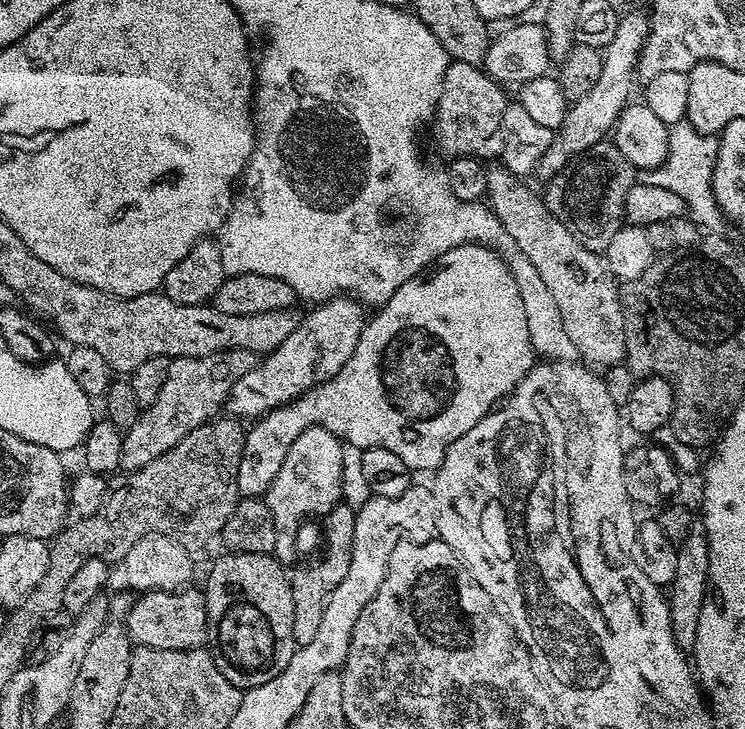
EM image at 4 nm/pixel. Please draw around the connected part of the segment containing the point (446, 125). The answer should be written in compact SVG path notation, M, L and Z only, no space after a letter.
M457 59L449 63L440 84L436 115L430 124L432 140L442 155L447 158L475 156L477 160L492 162L503 153L504 115L510 103L503 90L502 84L487 75L483 67Z

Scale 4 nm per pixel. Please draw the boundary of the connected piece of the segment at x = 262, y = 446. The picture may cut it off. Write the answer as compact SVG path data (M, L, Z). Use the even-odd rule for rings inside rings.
M463 244L450 250L445 256L440 257L435 266L429 267L420 275L410 278L405 284L398 286L396 293L377 312L380 313L373 320L371 317L365 323L358 346L354 346L354 354L350 354L346 366L342 366L342 370L338 370L338 374L334 374L334 378L327 380L325 384L320 384L317 388L311 388L308 393L299 396L291 404L283 404L280 408L259 417L253 423L256 425L247 429L242 450L242 462L238 462L238 490L241 497L263 497L274 482L274 478L286 458L286 450L292 445L294 438L298 438L298 434L302 434L302 430L313 426L330 430L344 444L353 444L361 449L391 450L393 454L398 454L398 458L402 458L402 462L406 462L406 466L411 468L413 473L420 474L420 472L428 471L431 473L440 467L442 458L450 445L458 438L462 438L462 434L466 434L466 430L470 430L470 426L474 426L483 416L487 416L489 412L493 411L494 405L512 393L517 384L522 382L522 378L534 366L530 326L526 326L526 306L522 302L518 282L512 276L508 261L482 244Z

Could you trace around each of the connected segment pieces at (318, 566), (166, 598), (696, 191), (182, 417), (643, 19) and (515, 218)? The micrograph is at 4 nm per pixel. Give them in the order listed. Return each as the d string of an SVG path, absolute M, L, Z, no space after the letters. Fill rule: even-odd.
M346 503L335 504L328 512L324 513L324 549L320 552L317 560L304 564L301 568L293 567L290 572L292 585L292 601L294 602L294 638L297 645L310 642L318 625L322 623L322 614L326 610L326 602L330 594L346 578L346 570L350 570L352 561L352 547L354 546L354 522L356 521L357 509Z
M185 586L174 592L145 592L132 602L124 627L133 645L154 650L182 650L199 648L208 639L206 602L199 587Z
M680 121L669 127L669 151L664 163L653 169L639 169L637 179L639 183L650 186L660 186L663 189L671 190L678 194L684 202L689 218L699 227L719 233L726 221L723 212L718 207L713 196L712 170L716 165L717 146L719 141L710 134L697 131L687 121Z
M246 350L215 352L209 356L175 357L168 365L168 377L166 382L162 382L162 390L158 390L158 398L154 398L154 402L141 411L134 426L126 429L122 442L121 469L124 472L133 472L146 466L146 462L154 462L154 458L178 446L178 442L182 442L186 434L217 419L227 405L234 382L238 382L242 374L250 374L257 363L257 353Z
M625 11L621 15L618 31L608 43L607 48L603 49L602 74L598 77L594 90L590 90L590 94L575 100L569 107L562 126L553 135L551 146L540 159L539 175L544 175L544 178L555 176L590 146L605 139L616 127L621 112L633 99L632 87L638 84L636 64L640 60L642 46L648 41L648 22L649 17L645 13L643 16L640 12L627 13Z
M493 163L488 168L487 203L504 224L506 234L514 238L518 250L534 262L534 270L546 282L546 290L554 294L562 326L566 326L566 334L574 342L577 357L592 366L621 363L626 357L626 330L616 276L606 258L594 250L586 250L544 205L543 195L524 184L527 183L503 163Z

